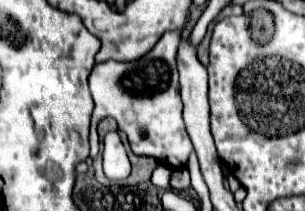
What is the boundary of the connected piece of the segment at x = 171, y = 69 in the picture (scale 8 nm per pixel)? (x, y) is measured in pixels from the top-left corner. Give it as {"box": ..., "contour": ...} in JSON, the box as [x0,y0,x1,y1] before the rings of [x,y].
{"box":[89,30,193,168],"contour":[[[181,30],[165,32],[155,48],[135,62],[115,62],[107,60],[103,64],[95,64],[89,74],[89,88],[95,102],[91,116],[91,158],[100,151],[98,124],[101,118],[115,118],[119,130],[123,130],[129,138],[131,150],[139,156],[153,156],[159,162],[183,168],[193,150],[189,134],[185,130],[181,118],[181,96],[177,94],[179,76],[177,76],[177,46],[179,46]]]}

